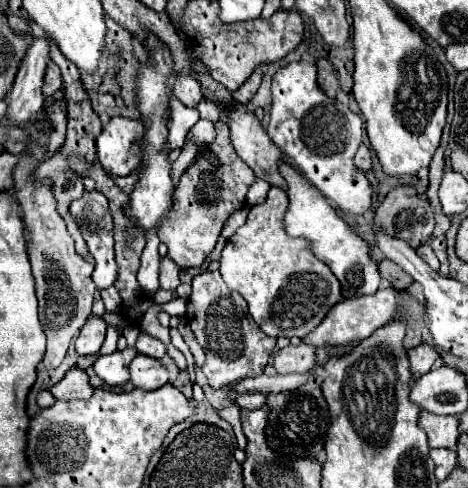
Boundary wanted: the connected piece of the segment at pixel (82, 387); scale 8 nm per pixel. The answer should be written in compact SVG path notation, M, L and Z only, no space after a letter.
M72 367L64 379L60 383L56 383L52 389L52 395L56 399L62 399L62 401L70 401L70 399L90 399L94 389L90 387L88 383L88 375L84 369L80 367Z

